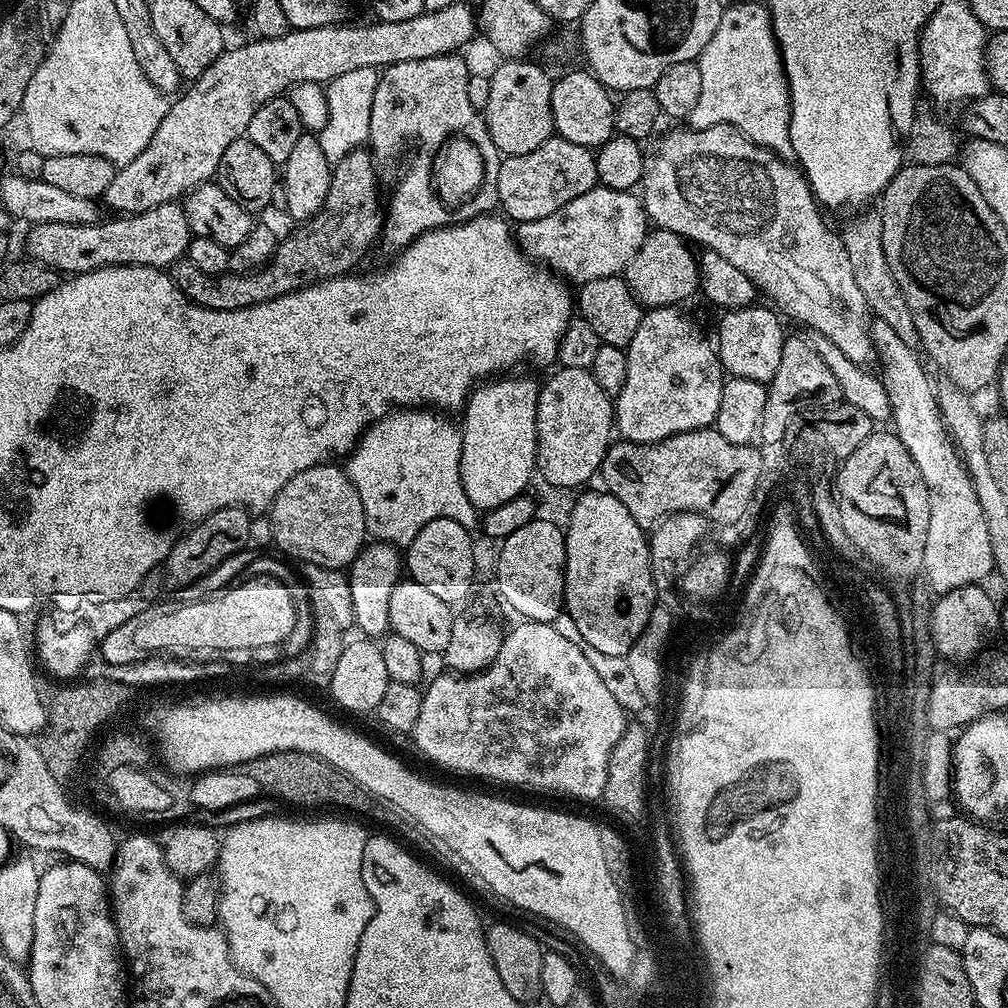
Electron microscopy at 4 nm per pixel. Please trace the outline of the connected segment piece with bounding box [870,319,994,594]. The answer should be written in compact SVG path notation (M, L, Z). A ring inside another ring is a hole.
M873 319L870 331L879 363L884 363L882 379L892 407L890 420L896 423L894 434L902 446L910 450L914 466L922 470L922 482L926 482L930 498L930 530L926 530L923 579L928 579L936 594L958 590L967 584L980 584L994 572L986 518L982 518L982 505L978 502L978 494L974 494L968 469L940 417L938 392L932 389L932 380L924 369L925 361L913 345L898 338L886 322Z

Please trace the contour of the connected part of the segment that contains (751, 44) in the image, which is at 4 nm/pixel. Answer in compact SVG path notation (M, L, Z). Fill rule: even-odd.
M728 4L724 9L714 38L706 42L698 61L702 70L702 94L698 106L687 117L694 128L729 124L740 129L758 146L769 148L783 160L796 160L790 142L792 99L788 76L772 33L772 16L760 4Z

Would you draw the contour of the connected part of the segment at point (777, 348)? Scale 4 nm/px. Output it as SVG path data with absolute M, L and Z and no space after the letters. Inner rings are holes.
M771 307L734 308L723 313L720 329L714 335L714 347L720 357L720 366L729 377L750 378L767 385L782 362L782 346L786 331L780 325L781 317Z

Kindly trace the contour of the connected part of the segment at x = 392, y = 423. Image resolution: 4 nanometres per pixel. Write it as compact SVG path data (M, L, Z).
M419 407L400 408L383 416L360 437L346 460L346 471L358 498L362 498L362 510L366 514L368 536L377 541L407 546L418 538L418 530L434 518L450 518L458 526L469 530L478 524L478 510L466 498L462 490L462 438L457 421L447 420L440 410L421 410Z

